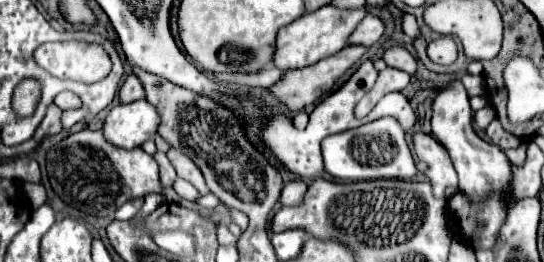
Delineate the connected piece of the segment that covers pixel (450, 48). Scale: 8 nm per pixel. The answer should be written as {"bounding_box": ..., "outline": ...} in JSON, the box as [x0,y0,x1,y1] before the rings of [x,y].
{"bounding_box":[427,38,458,65],"outline":[[[439,38],[428,45],[427,54],[437,64],[450,65],[457,59],[458,49],[452,38]]]}

